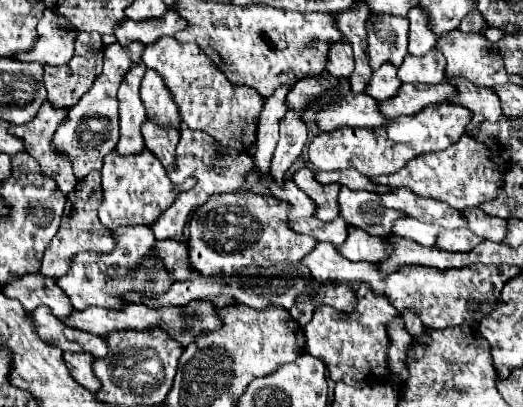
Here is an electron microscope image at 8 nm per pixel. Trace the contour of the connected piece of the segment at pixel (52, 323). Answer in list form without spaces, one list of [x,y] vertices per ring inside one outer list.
[[[39,306],[37,310],[31,310],[31,312],[27,312],[27,314],[29,314],[29,318],[33,318],[33,324],[37,326],[37,336],[39,336],[43,342],[49,342],[49,344],[53,344],[53,346],[59,346],[61,350],[81,352],[81,346],[79,346],[79,344],[69,342],[69,340],[63,336],[65,324],[63,324],[59,318],[55,318],[47,306]]]

